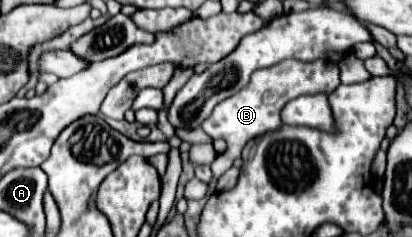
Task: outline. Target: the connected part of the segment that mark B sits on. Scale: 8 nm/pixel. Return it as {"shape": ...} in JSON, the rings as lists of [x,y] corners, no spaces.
{"shape":[[[284,60],[272,68],[264,68],[252,74],[250,84],[240,90],[238,94],[234,94],[232,98],[226,98],[224,102],[220,102],[212,116],[204,122],[202,130],[210,136],[210,138],[222,138],[228,144],[228,150],[224,154],[220,154],[216,158],[216,162],[212,164],[212,172],[214,172],[214,182],[210,184],[210,192],[208,196],[214,192],[216,180],[220,174],[224,174],[236,158],[240,158],[244,146],[266,134],[272,130],[278,130],[282,126],[282,118],[280,118],[280,110],[284,108],[284,104],[288,100],[294,100],[302,94],[318,94],[318,92],[334,92],[340,86],[340,72],[338,72],[338,64],[336,62],[296,62],[296,60]]]}

